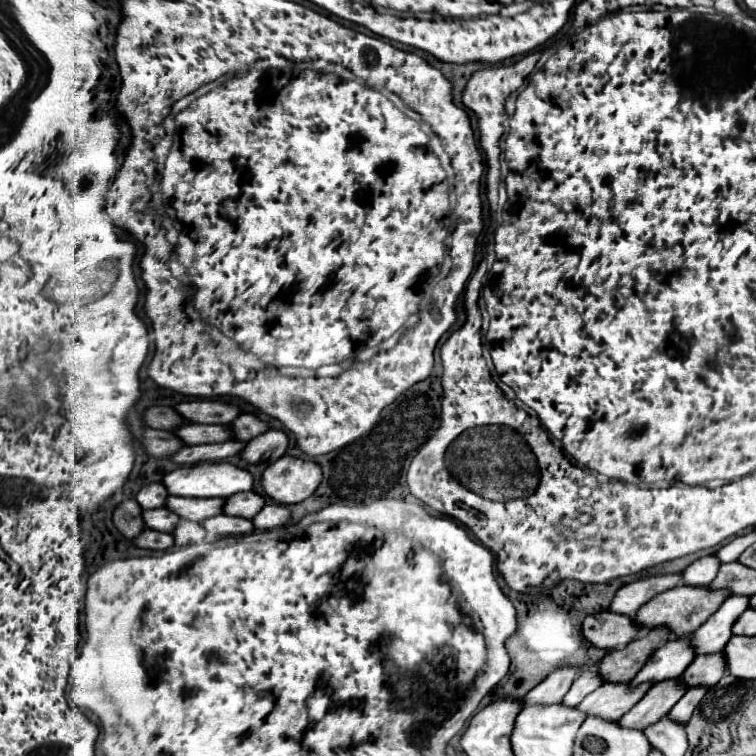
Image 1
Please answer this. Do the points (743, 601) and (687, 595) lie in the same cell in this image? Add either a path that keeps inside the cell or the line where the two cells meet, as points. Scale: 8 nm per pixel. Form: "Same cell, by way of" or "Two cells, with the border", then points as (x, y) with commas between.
Two cells, with the border (690, 637), (732, 595)

